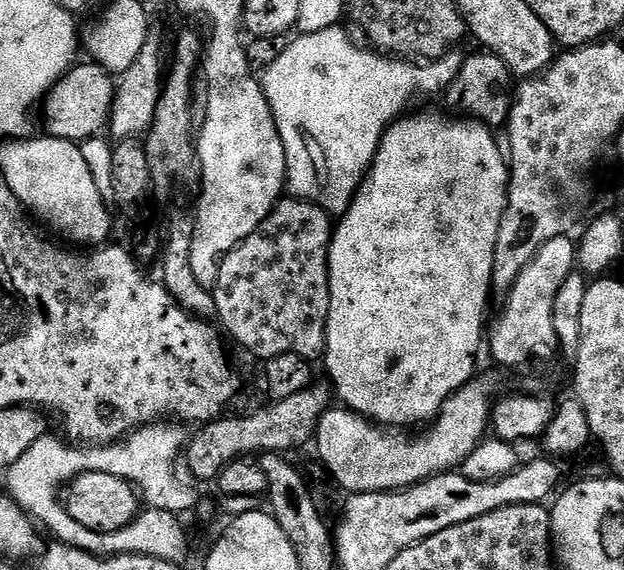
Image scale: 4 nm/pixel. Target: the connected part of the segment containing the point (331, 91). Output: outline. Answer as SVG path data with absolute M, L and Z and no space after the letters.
M342 26L299 35L297 39L287 43L284 54L272 62L260 80L284 142L286 188L291 197L317 204L328 214L341 214L354 201L387 127L409 109L406 107L417 92L430 92L442 79L453 78L460 60L454 54L447 54L437 62L421 64L383 56L381 52L359 46Z

